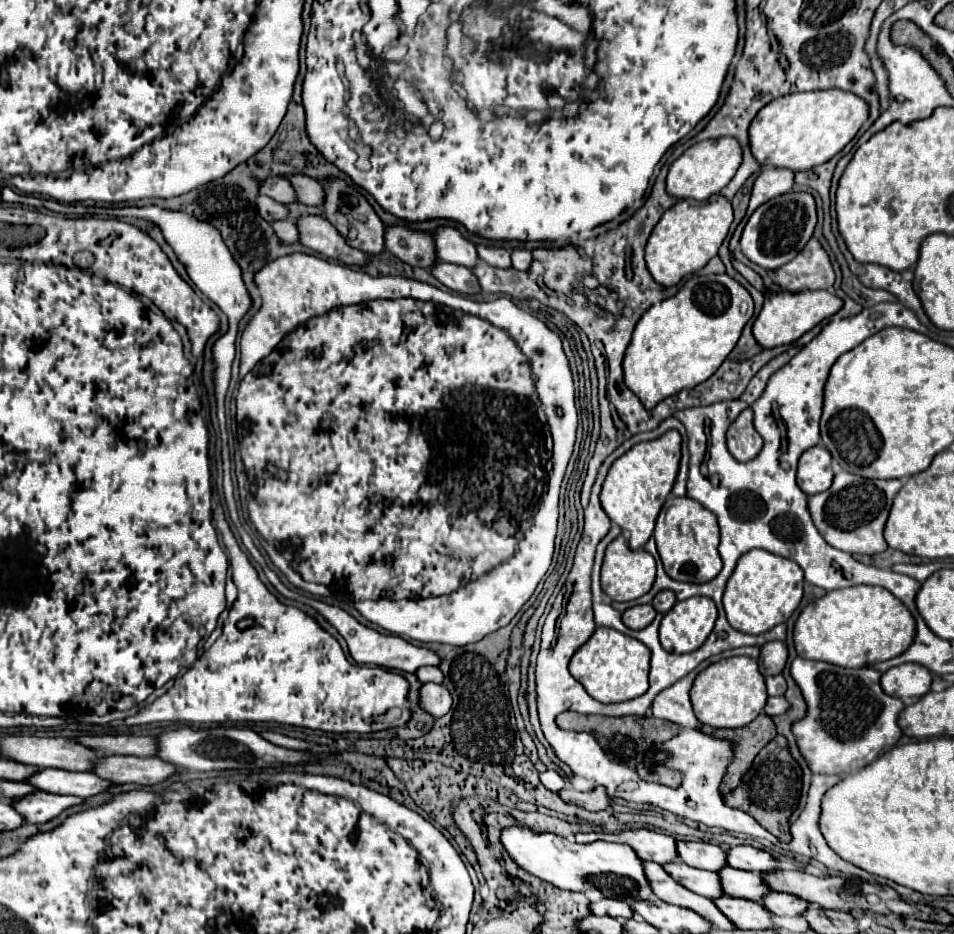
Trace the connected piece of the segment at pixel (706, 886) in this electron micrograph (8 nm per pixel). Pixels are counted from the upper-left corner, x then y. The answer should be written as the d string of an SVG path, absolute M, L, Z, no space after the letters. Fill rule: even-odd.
M675 860L671 864L663 864L663 870L669 872L671 878L675 876L675 880L679 880L679 884L683 884L685 888L689 888L691 892L695 892L699 896L707 896L707 898L723 896L719 876L715 872L691 868L691 866L683 864L681 860Z

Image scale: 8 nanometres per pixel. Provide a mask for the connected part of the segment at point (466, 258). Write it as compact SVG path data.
M439 226L433 232L433 242L437 250L437 258L451 262L451 264L461 264L467 268L473 268L477 262L477 250L475 246L461 236L461 232L453 226Z

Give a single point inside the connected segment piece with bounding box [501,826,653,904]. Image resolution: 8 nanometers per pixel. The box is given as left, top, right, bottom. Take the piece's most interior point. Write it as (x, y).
(614, 870)

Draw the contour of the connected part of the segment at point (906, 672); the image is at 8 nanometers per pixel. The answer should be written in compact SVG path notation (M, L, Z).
M919 664L893 666L881 676L881 688L889 696L897 696L905 706L914 704L931 690L931 672Z

